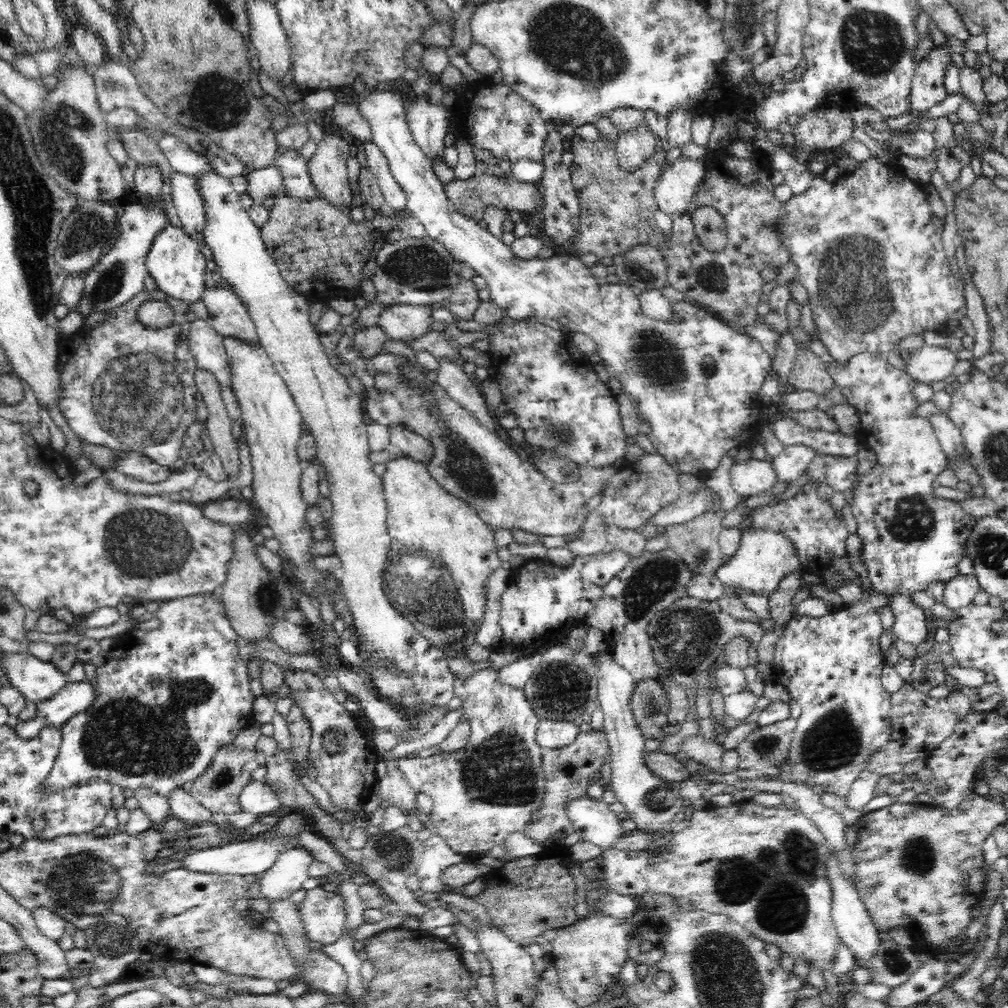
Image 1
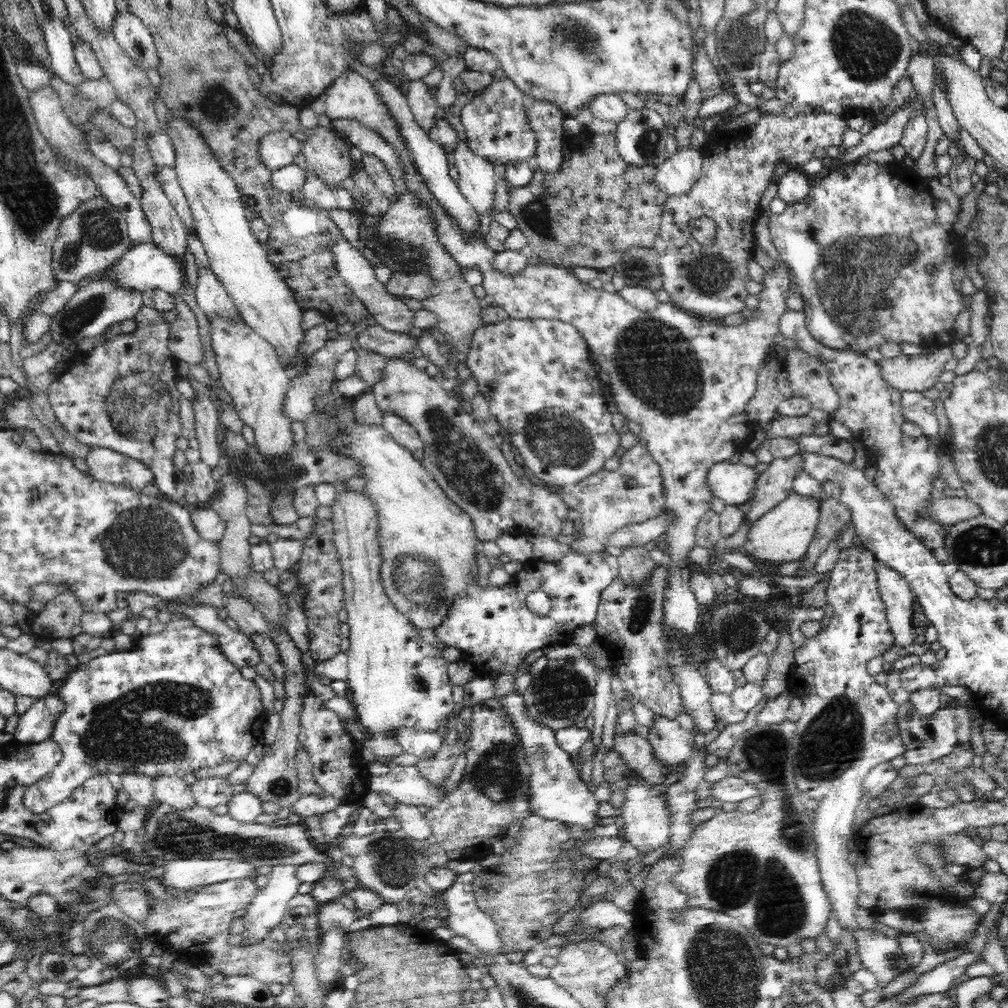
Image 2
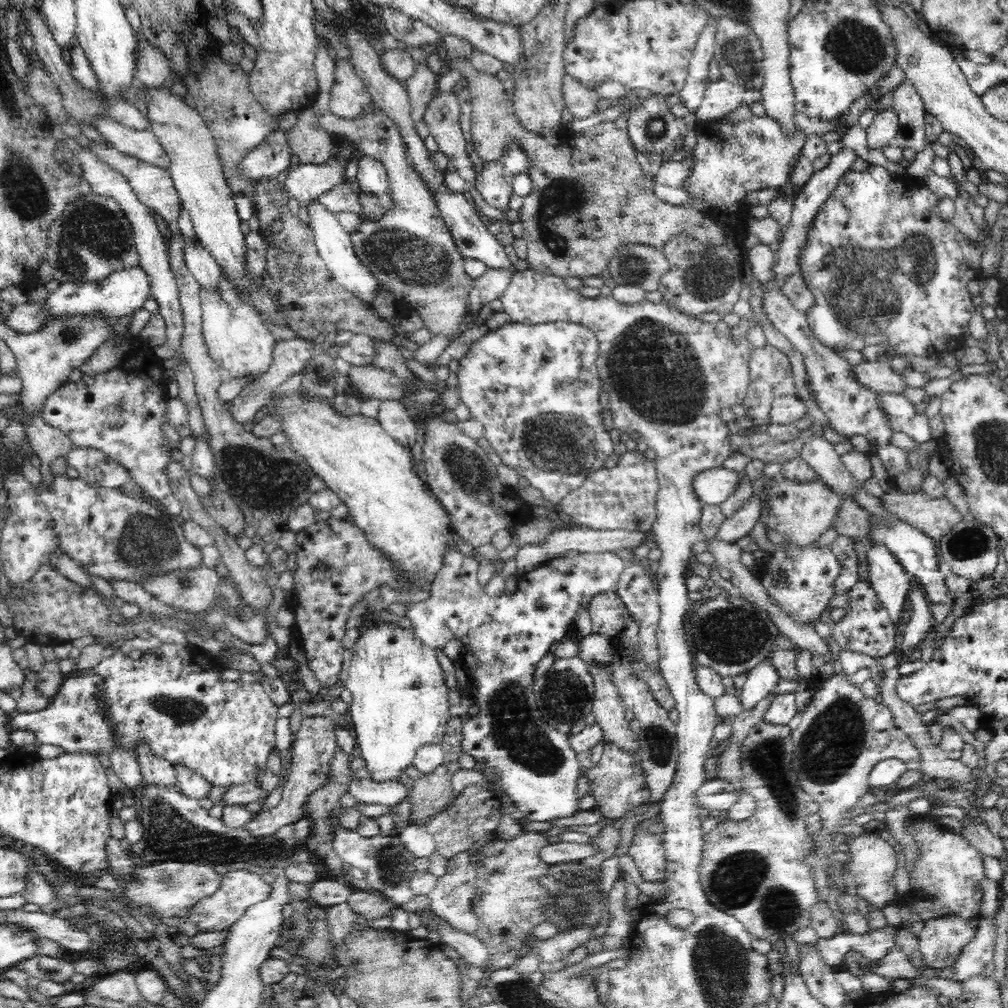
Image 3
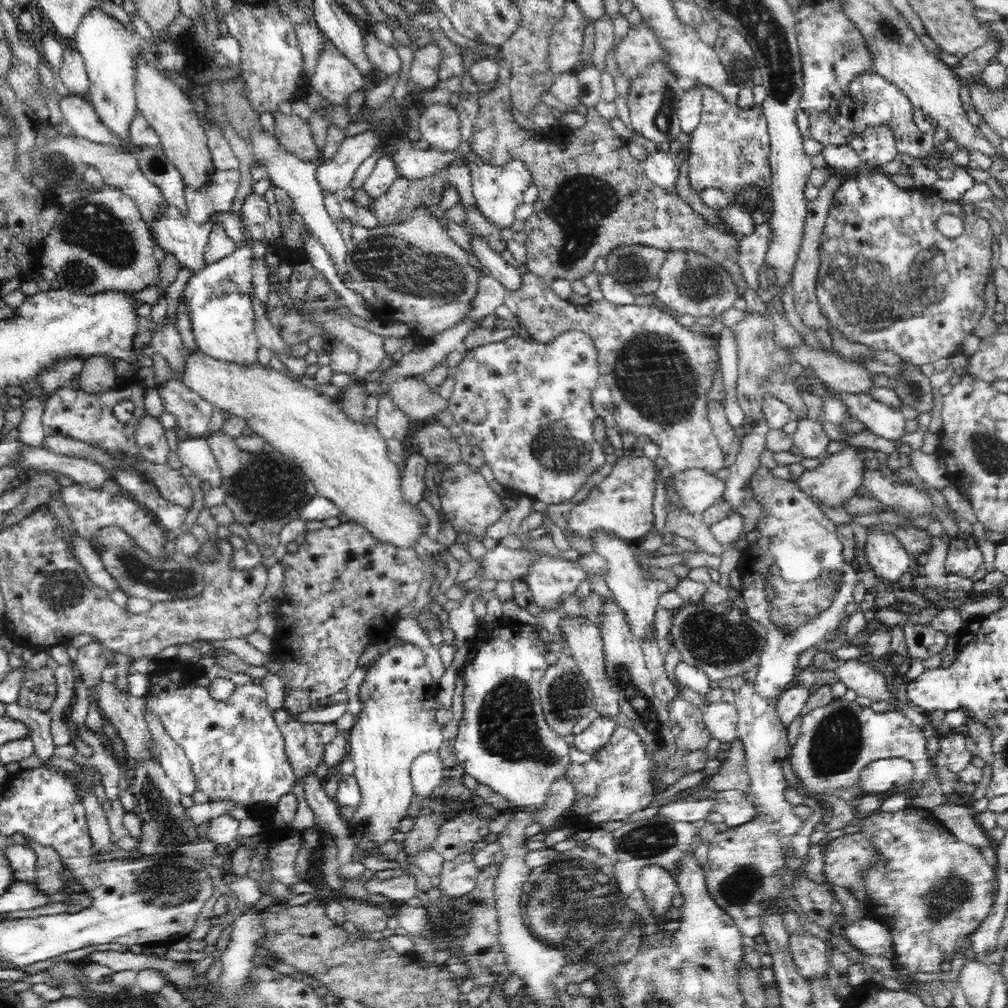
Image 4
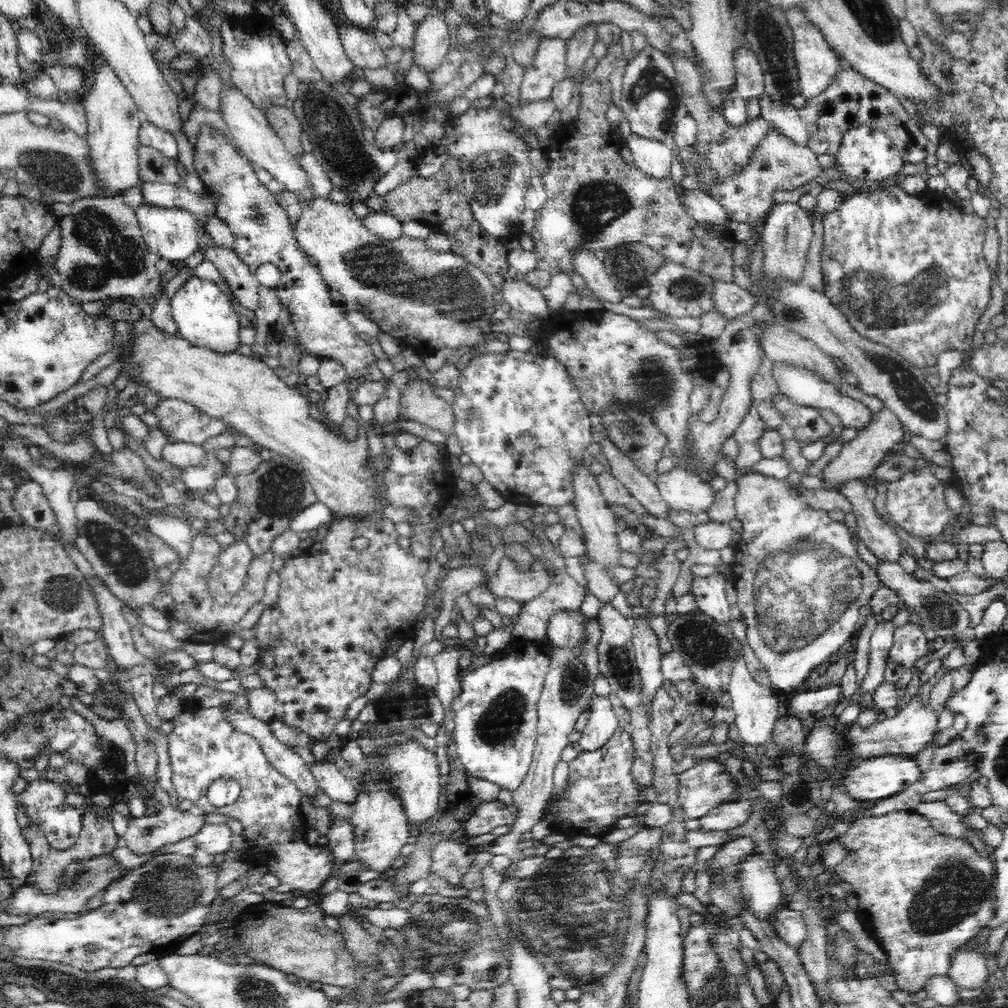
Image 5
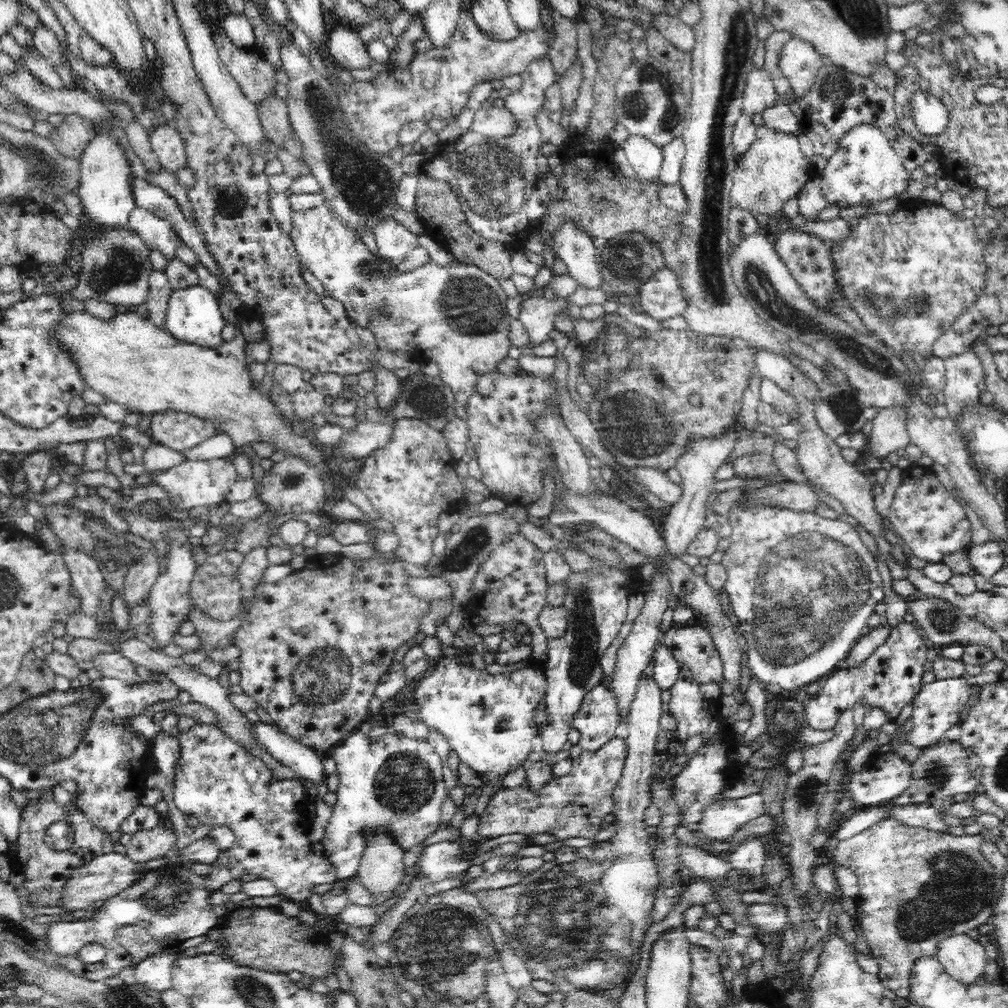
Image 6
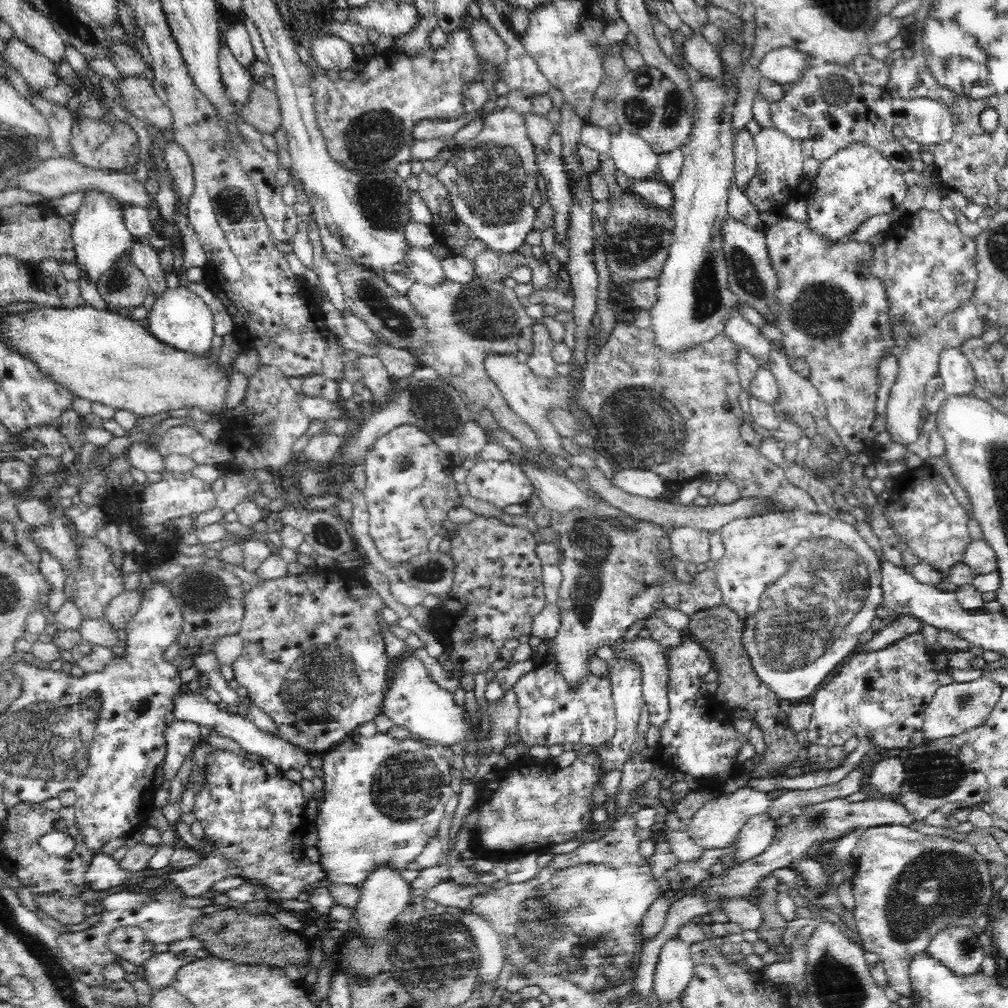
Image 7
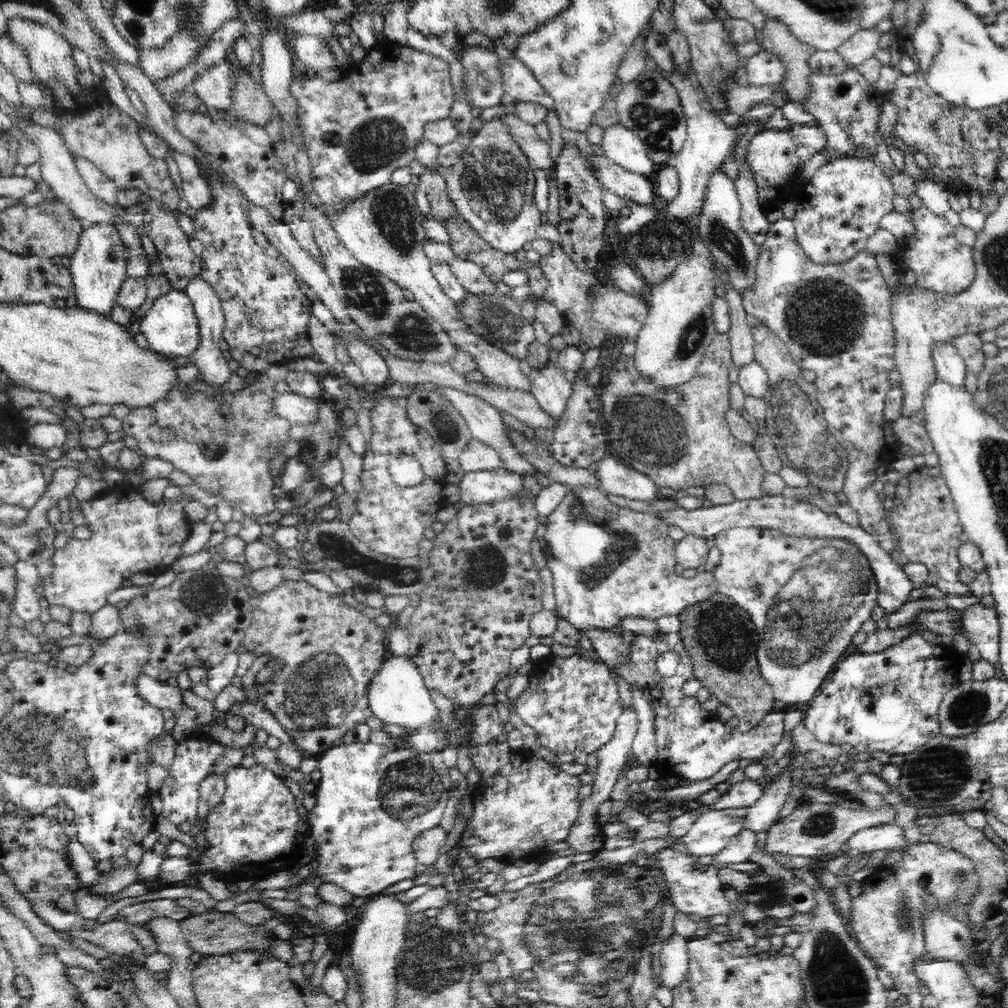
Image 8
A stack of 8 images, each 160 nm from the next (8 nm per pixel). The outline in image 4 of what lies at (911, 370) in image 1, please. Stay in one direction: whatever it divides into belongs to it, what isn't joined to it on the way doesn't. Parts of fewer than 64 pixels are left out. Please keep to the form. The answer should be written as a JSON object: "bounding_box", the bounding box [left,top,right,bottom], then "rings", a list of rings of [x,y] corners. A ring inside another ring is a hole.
{"bounding_box":[782,342,876,394],"rings":[[[804,342],[797,348],[782,348],[789,352],[793,363],[800,364],[802,368],[811,367],[818,380],[834,392],[869,394],[876,388],[874,374],[855,361],[844,360],[825,350],[813,349]]]}

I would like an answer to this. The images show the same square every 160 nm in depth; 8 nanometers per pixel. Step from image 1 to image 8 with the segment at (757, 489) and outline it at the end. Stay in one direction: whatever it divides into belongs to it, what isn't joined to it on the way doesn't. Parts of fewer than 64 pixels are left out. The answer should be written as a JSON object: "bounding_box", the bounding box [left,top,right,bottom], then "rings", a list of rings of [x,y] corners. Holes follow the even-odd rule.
{"bounding_box":[596,451,664,501],"rings":[[[610,451],[602,456],[596,472],[606,494],[652,501],[664,493],[648,476],[628,467]]]}

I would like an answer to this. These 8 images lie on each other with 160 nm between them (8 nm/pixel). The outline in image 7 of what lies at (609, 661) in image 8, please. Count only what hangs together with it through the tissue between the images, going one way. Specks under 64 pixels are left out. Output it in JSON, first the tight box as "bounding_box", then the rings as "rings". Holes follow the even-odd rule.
{"bounding_box":[612,637,673,727],"rings":[[[640,637],[633,641],[620,638],[612,647],[616,657],[640,663],[643,703],[648,707],[650,726],[661,727],[669,715],[668,676],[673,672],[668,667],[665,648],[652,638]]]}

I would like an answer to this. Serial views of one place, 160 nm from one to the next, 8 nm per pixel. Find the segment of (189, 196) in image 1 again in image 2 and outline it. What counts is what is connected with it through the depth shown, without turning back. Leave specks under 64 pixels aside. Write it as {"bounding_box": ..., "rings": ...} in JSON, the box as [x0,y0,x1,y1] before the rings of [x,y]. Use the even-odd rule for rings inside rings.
{"bounding_box":[154,165,195,234],"rings":[[[157,165],[154,173],[156,173],[156,179],[160,181],[160,187],[164,189],[164,194],[168,196],[169,202],[179,214],[187,234],[195,234],[192,209],[190,209],[188,199],[178,182],[176,169]]]}

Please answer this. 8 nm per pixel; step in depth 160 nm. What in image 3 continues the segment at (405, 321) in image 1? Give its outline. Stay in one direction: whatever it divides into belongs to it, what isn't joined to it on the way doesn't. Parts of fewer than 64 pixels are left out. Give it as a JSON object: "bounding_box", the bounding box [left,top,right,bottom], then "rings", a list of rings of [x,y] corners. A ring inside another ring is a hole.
{"bounding_box":[307,200,380,304],"rings":[[[318,200],[312,201],[307,210],[309,224],[315,238],[315,246],[334,280],[338,281],[349,293],[352,293],[364,303],[370,304],[378,296],[380,285],[378,285],[372,271],[357,258],[350,233],[338,223],[337,214],[328,211]]]}

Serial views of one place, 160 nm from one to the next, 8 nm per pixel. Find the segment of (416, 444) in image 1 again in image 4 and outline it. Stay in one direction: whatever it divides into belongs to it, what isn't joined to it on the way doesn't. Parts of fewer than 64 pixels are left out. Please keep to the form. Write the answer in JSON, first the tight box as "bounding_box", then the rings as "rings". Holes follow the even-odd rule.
{"bounding_box":[374,396,411,442],"rings":[[[382,396],[378,397],[378,413],[374,418],[374,424],[382,437],[394,438],[394,440],[400,440],[405,442],[409,437],[411,428],[411,420],[408,416],[396,407],[392,397]]]}

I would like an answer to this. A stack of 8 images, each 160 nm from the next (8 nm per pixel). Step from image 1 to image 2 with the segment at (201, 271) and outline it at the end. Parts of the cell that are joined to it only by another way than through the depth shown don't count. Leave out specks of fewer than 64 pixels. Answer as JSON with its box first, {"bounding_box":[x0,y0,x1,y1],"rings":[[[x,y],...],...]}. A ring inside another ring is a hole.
{"bounding_box":[76,240,184,294],"rings":[[[152,240],[144,244],[133,245],[130,252],[126,252],[124,256],[114,266],[106,271],[97,273],[96,276],[84,278],[76,283],[78,289],[87,287],[96,279],[112,279],[112,284],[116,287],[124,287],[126,291],[140,291],[162,289],[164,292],[179,294],[183,292],[184,287],[184,263],[168,253],[162,251],[162,247],[158,247]]]}

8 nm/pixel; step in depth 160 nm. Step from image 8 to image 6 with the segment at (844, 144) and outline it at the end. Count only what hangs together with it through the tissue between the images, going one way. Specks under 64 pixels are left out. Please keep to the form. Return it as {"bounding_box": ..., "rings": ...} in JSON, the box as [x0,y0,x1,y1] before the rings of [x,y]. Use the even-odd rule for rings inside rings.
{"bounding_box":[782,63,948,173],"rings":[[[825,63],[818,70],[814,86],[804,96],[792,92],[786,98],[782,98],[798,117],[801,134],[806,135],[814,143],[815,154],[822,158],[832,156],[845,134],[851,128],[863,124],[871,124],[880,129],[909,173],[930,158],[926,155],[924,146],[908,138],[898,126],[898,118],[894,111],[894,94],[878,87],[870,77],[854,74],[842,66]],[[918,90],[911,98],[911,110],[915,126],[924,136],[940,135],[948,124],[946,105],[933,94]]]}

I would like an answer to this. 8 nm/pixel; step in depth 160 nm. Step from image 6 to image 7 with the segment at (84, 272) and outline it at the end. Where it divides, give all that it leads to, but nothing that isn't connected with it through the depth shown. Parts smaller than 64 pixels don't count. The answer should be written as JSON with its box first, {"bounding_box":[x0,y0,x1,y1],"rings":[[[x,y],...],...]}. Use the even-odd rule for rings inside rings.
{"bounding_box":[96,250,149,308],"rings":[[[130,250],[124,251],[119,262],[96,283],[100,296],[110,308],[136,308],[149,294],[147,278],[130,261]]]}

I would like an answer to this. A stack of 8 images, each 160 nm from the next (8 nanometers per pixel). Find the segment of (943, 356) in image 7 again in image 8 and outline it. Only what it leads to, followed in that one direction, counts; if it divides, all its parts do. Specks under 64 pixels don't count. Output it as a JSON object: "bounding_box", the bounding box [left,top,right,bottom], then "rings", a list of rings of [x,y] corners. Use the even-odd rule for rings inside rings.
{"bounding_box":[932,343,967,386],"rings":[[[939,343],[932,349],[937,378],[945,384],[964,386],[967,367],[952,343]]]}

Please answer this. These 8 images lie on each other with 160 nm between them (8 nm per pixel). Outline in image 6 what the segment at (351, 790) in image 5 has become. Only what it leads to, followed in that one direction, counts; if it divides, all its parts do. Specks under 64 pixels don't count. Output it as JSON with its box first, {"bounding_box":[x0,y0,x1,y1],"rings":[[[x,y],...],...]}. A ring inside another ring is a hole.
{"bounding_box":[252,723,327,785],"rings":[[[252,723],[252,733],[260,743],[260,748],[272,754],[296,774],[317,785],[322,784],[324,779],[327,780],[323,757],[315,749],[300,744],[299,740],[267,723]]]}

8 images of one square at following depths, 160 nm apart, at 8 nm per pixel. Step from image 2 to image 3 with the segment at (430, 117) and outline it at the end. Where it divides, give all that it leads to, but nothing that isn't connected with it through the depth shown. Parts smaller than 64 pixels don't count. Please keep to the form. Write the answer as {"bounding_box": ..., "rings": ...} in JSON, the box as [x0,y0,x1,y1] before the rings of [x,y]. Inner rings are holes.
{"bounding_box":[405,64,440,122],"rings":[[[416,64],[414,74],[405,80],[414,122],[423,120],[426,106],[438,93],[440,75],[432,73],[426,64]]]}

